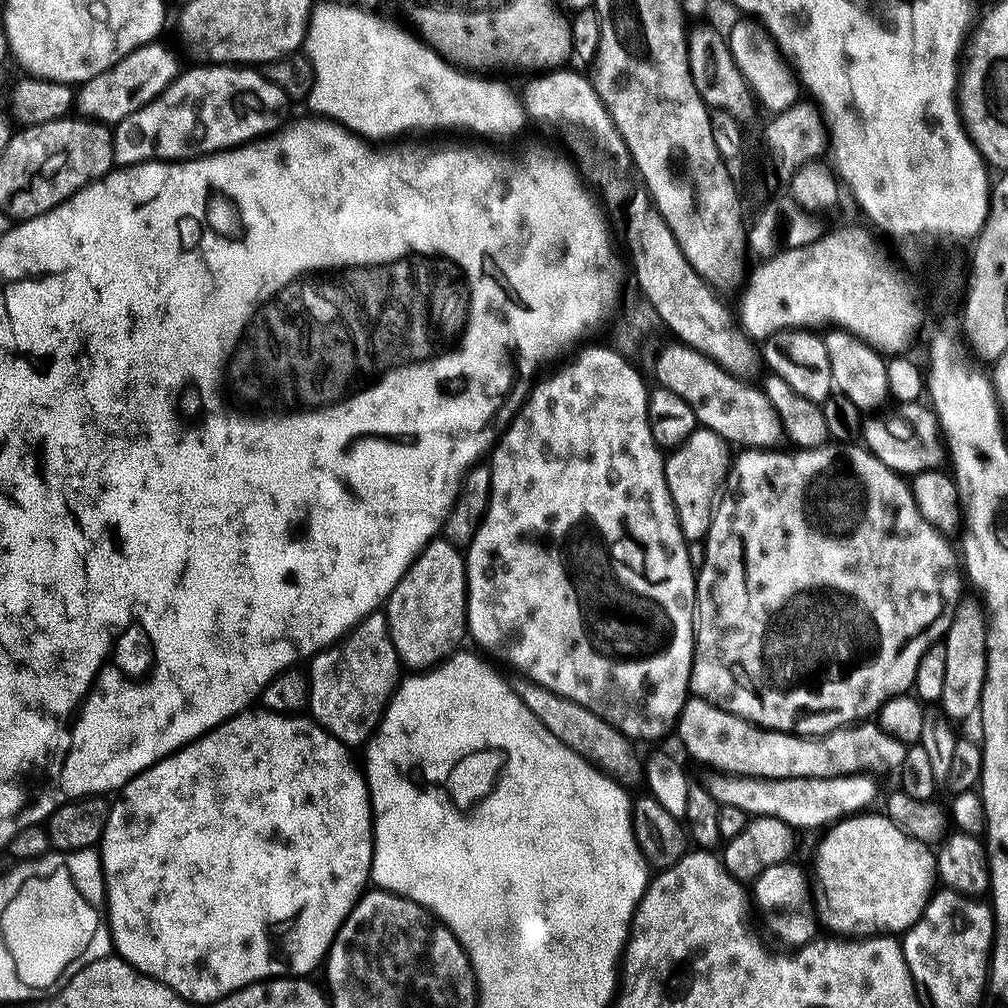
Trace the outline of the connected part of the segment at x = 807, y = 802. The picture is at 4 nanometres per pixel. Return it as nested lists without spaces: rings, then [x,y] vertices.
[[[869,775],[835,776],[826,778],[766,779],[764,777],[739,776],[724,778],[720,786],[709,787],[716,800],[729,802],[746,810],[750,816],[772,816],[800,830],[800,827],[825,827],[840,819],[861,813],[868,807],[864,800],[868,796],[878,796],[873,780]]]

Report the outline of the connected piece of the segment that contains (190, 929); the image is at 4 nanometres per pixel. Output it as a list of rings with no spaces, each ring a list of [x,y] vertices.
[[[245,710],[231,716],[226,722],[219,724],[214,730],[210,730],[204,736],[198,737],[197,740],[191,740],[185,746],[176,752],[171,752],[166,758],[162,758],[154,766],[150,766],[144,772],[140,772],[128,784],[119,789],[116,801],[111,801],[108,810],[108,821],[104,827],[104,834],[100,838],[98,851],[101,861],[104,865],[104,887],[106,889],[106,919],[109,929],[112,933],[112,946],[115,955],[126,961],[130,966],[134,966],[142,974],[170,986],[183,1000],[189,1000],[193,1006],[210,1006],[216,1000],[226,998],[231,992],[242,990],[251,984],[259,984],[262,980],[271,980],[273,978],[304,978],[316,967],[325,963],[329,948],[332,947],[334,938],[342,926],[342,922],[352,912],[352,907],[356,905],[357,900],[364,895],[370,884],[372,874],[372,799],[368,797],[368,782],[364,779],[361,765],[351,756],[349,745],[343,744],[338,738],[334,738],[325,728],[321,728],[315,719],[307,718],[300,714],[285,714],[282,712],[270,712],[259,710],[252,712]]]

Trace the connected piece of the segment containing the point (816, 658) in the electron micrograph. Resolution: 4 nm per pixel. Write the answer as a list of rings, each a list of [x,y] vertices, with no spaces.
[[[836,446],[796,450],[796,453],[781,450],[741,451],[741,456],[734,460],[736,489],[728,497],[725,495],[712,513],[712,525],[702,544],[704,561],[701,564],[699,561],[696,572],[691,695],[709,700],[715,708],[733,712],[744,720],[759,724],[761,728],[809,738],[826,736],[838,728],[875,717],[890,697],[907,693],[913,687],[922,656],[937,641],[938,636],[932,627],[937,623],[936,628],[940,634],[947,633],[948,627],[952,625],[952,603],[961,595],[962,572],[956,569],[956,556],[951,546],[944,541],[947,540],[945,533],[939,532],[918,510],[905,477],[887,468],[864,446],[845,447],[848,449],[840,460],[844,469],[839,472],[835,464],[840,452],[832,447]]]

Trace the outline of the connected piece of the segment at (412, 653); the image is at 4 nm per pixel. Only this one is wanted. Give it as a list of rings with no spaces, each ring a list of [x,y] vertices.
[[[443,538],[432,540],[394,586],[386,601],[388,636],[396,658],[408,670],[431,670],[466,640],[468,581],[461,549]]]

